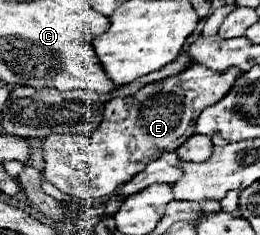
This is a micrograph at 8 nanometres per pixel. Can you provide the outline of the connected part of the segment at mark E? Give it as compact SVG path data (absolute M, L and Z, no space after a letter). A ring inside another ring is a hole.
M191 64L175 76L139 88L133 96L119 98L119 114L117 98L109 100L99 128L89 136L51 134L43 140L45 178L61 192L79 200L103 198L117 192L121 184L139 174L151 160L159 158L163 152L177 150L193 136L199 112L219 102L239 72L239 68L213 72L199 64Z

